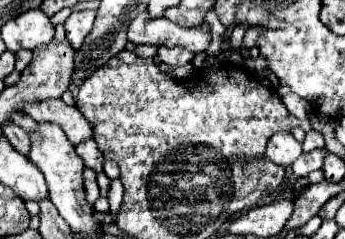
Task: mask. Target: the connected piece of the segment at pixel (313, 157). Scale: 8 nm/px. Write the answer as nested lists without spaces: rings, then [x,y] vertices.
[[[321,148],[321,150],[313,150],[309,154],[303,154],[301,158],[297,158],[297,162],[293,162],[293,174],[297,178],[301,178],[301,176],[307,176],[313,170],[321,170],[323,160],[325,160],[325,154],[329,154],[327,148]]]

